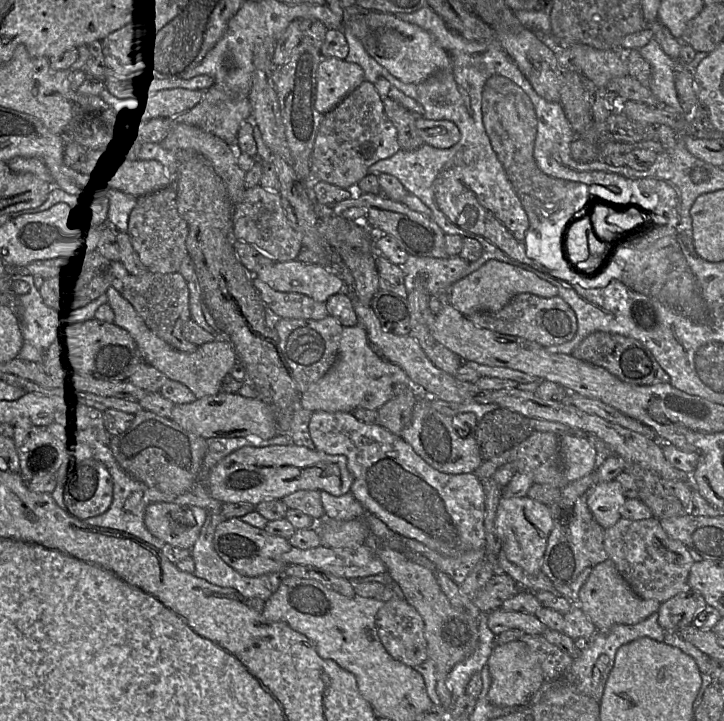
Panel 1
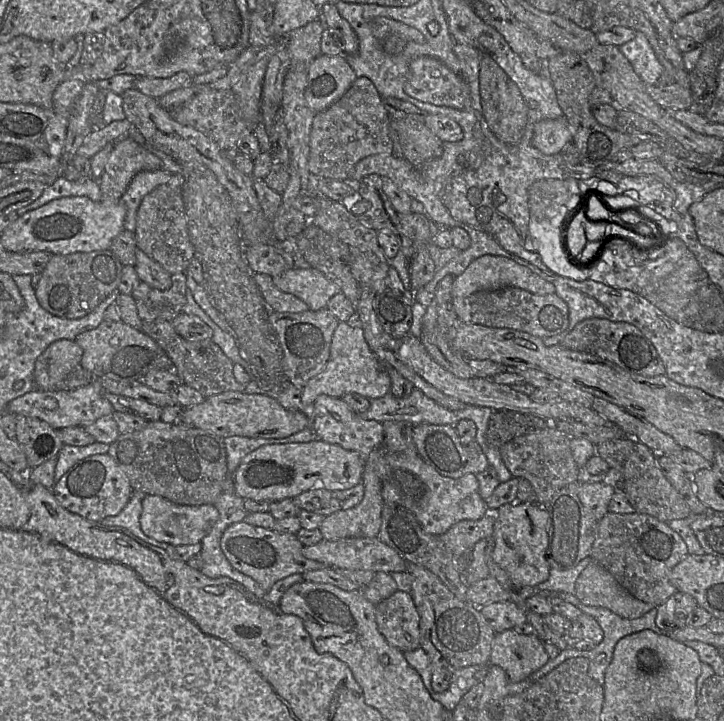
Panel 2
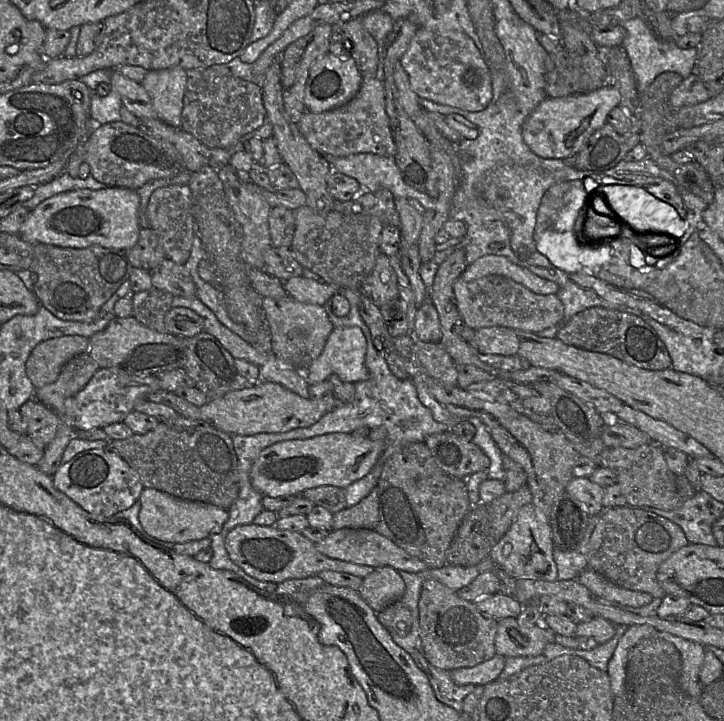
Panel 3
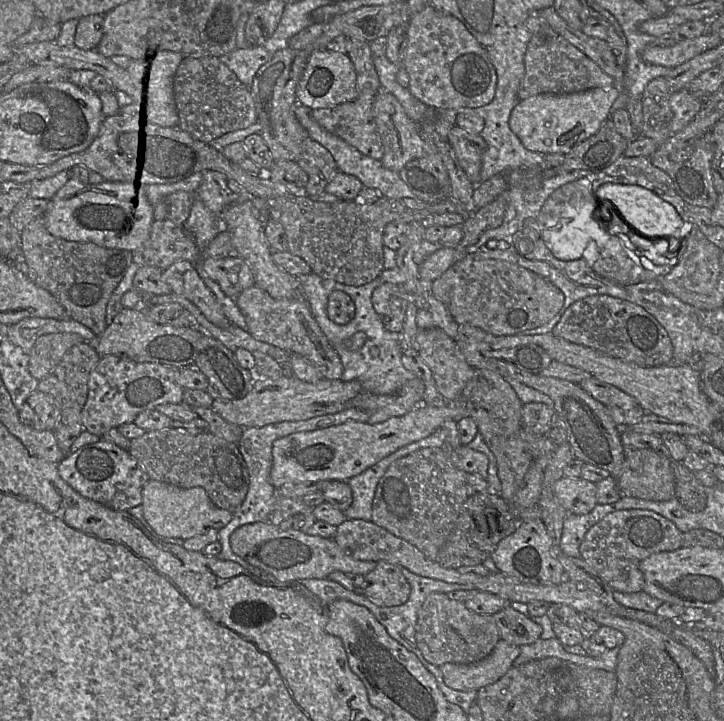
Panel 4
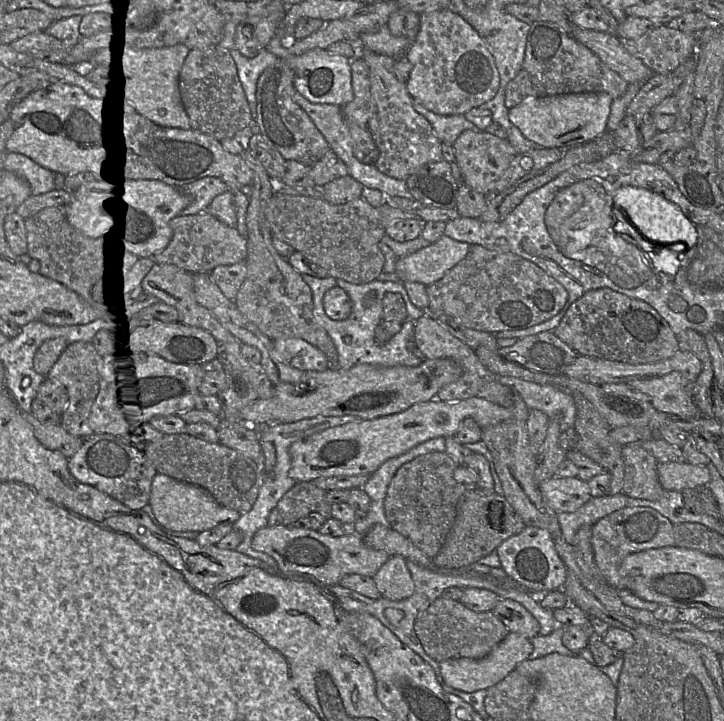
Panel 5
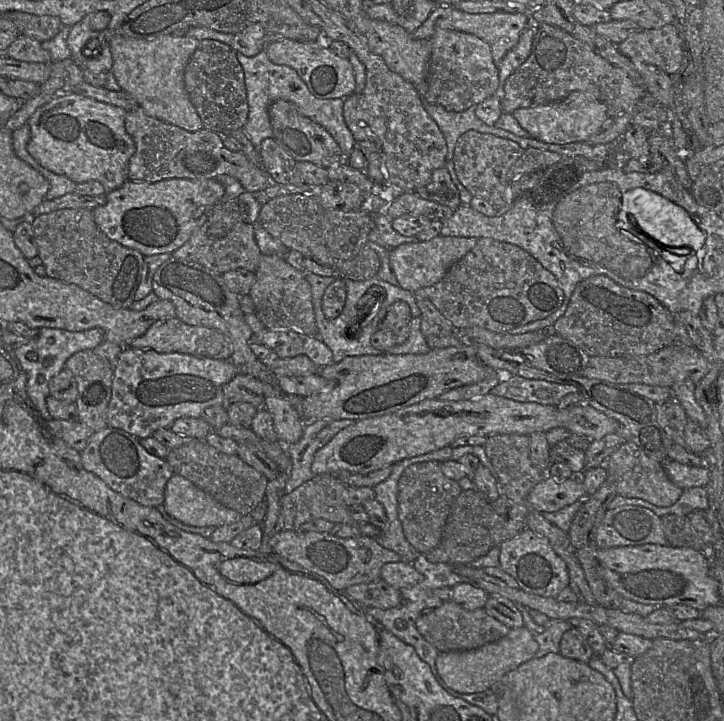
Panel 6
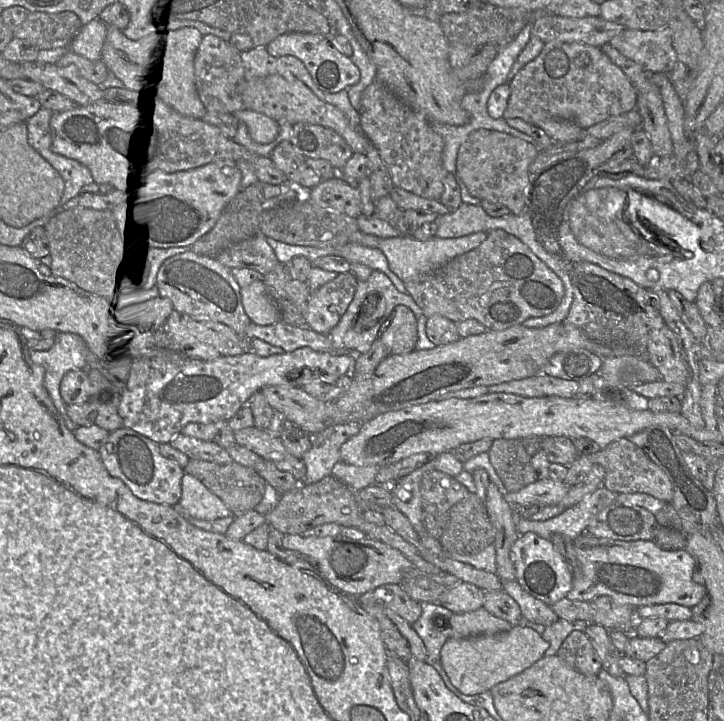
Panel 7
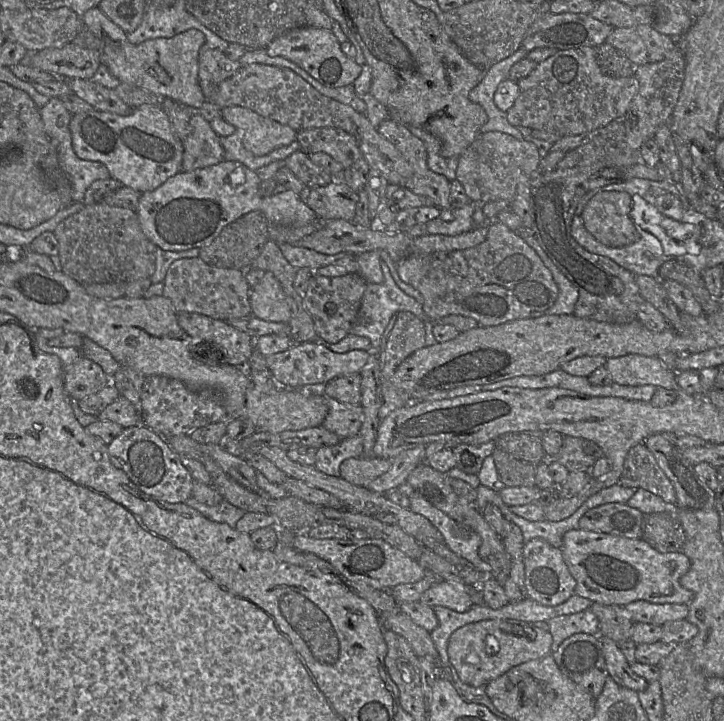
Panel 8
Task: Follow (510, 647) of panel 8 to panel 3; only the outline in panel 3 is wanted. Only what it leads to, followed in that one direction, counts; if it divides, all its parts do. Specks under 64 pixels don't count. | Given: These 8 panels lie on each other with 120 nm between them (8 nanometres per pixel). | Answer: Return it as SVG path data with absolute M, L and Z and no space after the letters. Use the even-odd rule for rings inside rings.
M495 654L491 659L474 667L457 668L450 671L453 682L459 686L473 684L485 686L499 678L504 669L506 657Z

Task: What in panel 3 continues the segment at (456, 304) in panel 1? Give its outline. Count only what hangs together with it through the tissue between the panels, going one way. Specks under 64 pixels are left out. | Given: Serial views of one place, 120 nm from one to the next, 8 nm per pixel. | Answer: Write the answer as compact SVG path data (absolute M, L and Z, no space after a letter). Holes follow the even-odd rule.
M494 254L485 255L468 265L460 278L468 282L487 275L508 277L536 294L557 294L559 291L557 283L537 276L527 268L513 263L507 257Z

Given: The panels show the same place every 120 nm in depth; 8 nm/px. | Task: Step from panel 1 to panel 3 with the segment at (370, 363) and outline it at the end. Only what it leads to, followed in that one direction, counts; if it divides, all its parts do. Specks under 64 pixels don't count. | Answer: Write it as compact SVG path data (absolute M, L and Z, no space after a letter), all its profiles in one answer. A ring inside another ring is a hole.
M334 327L322 353L304 372L307 383L312 385L328 380L332 374L350 383L368 379L366 349L366 338L361 328Z

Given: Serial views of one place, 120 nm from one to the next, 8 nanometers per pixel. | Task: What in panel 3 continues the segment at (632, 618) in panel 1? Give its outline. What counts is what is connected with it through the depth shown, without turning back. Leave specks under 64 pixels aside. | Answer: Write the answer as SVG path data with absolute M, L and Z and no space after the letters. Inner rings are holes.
M589 567L578 575L577 580L594 595L623 605L641 607L653 600L650 594L620 587Z

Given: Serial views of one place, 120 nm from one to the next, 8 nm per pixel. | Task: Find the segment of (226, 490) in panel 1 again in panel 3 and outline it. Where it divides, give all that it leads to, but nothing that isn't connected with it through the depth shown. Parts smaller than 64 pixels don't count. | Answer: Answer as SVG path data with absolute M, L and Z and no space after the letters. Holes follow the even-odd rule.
M341 432L280 441L260 452L250 469L250 482L256 491L269 497L301 496L307 489L325 485L344 489L364 477L385 448L385 440Z

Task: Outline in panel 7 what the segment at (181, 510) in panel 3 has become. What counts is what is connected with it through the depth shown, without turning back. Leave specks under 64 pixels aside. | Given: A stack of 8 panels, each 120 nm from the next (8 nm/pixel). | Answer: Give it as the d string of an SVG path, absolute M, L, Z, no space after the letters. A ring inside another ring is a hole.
M184 473L182 492L178 504L192 517L202 520L234 516L230 509L198 478Z

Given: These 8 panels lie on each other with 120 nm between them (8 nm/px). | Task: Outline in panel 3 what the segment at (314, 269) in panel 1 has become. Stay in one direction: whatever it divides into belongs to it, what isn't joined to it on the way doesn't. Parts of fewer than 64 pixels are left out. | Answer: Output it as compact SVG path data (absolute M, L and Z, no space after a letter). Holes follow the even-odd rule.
M296 276L283 281L283 287L288 296L295 300L319 306L325 306L341 289L336 284L303 276Z

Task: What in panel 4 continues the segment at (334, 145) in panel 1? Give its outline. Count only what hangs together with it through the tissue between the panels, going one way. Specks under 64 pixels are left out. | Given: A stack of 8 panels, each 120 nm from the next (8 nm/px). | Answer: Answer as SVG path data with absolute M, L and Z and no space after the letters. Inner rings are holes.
M359 98L326 109L312 110L313 119L363 154L380 160L383 146L373 119L374 98Z

